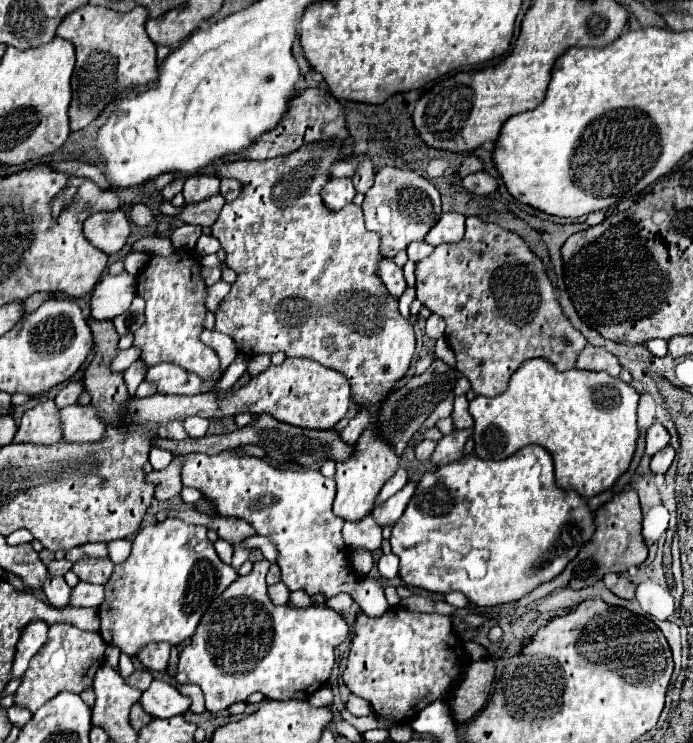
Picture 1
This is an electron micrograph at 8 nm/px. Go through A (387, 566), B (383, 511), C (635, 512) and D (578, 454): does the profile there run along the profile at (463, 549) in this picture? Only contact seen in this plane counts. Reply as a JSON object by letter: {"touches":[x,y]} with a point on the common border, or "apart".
{"A":{"touches":[399,562]},"B":{"touches":[406,507]},"C":{"touches":[546,582]},"D":{"touches":[551,460]}}

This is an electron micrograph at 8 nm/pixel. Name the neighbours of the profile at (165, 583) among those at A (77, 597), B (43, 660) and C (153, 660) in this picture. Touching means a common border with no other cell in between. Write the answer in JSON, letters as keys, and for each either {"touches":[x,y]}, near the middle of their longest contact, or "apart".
{"A":{"touches":[103,596]},"B":{"touches":[102,638]},"C":{"touches":[151,643]}}

